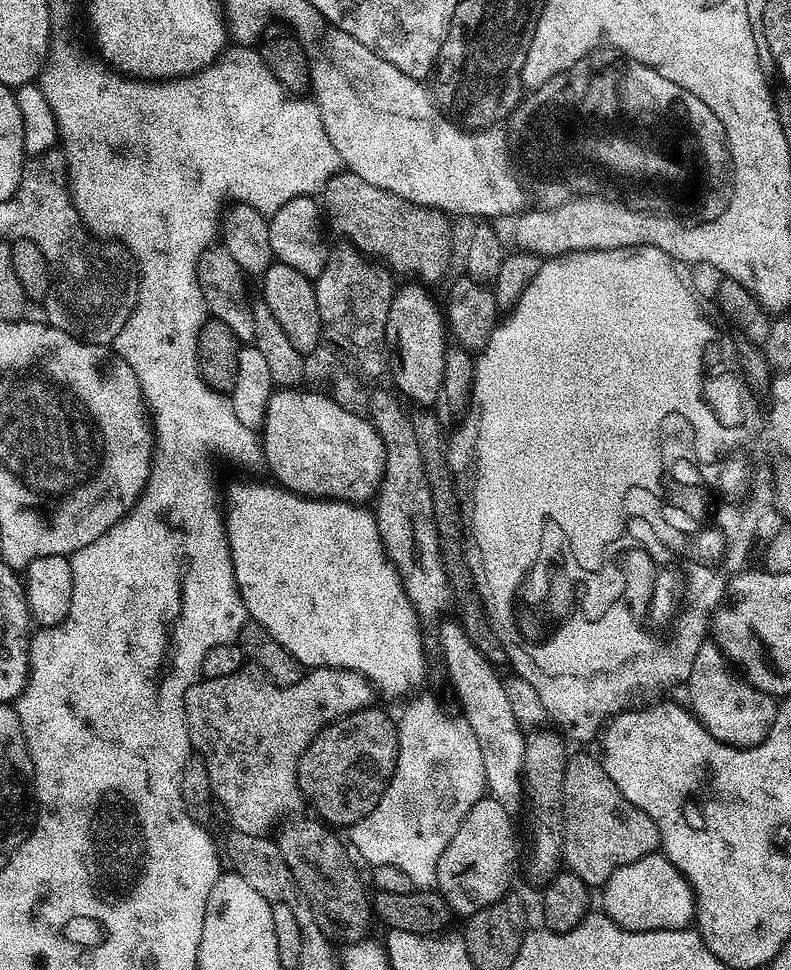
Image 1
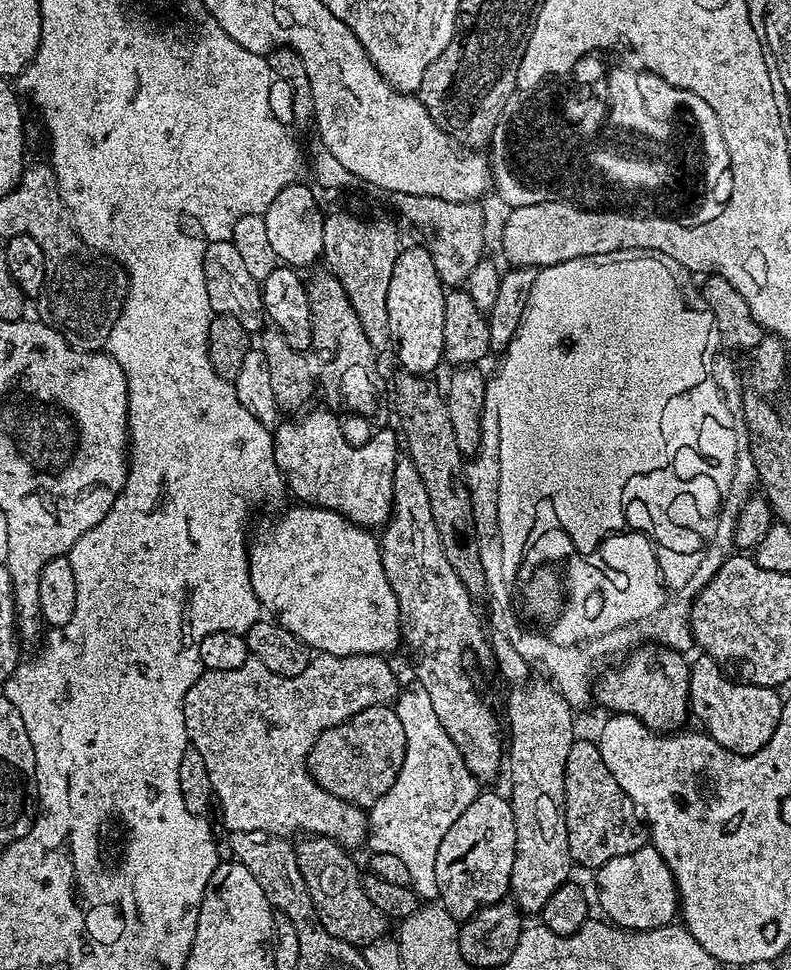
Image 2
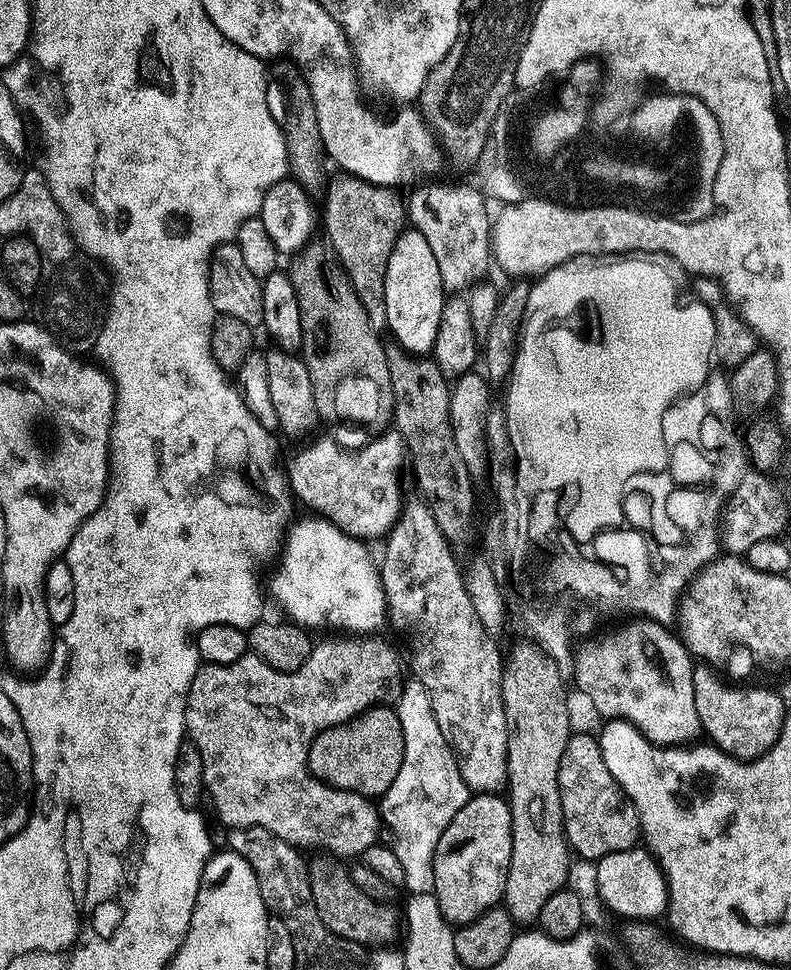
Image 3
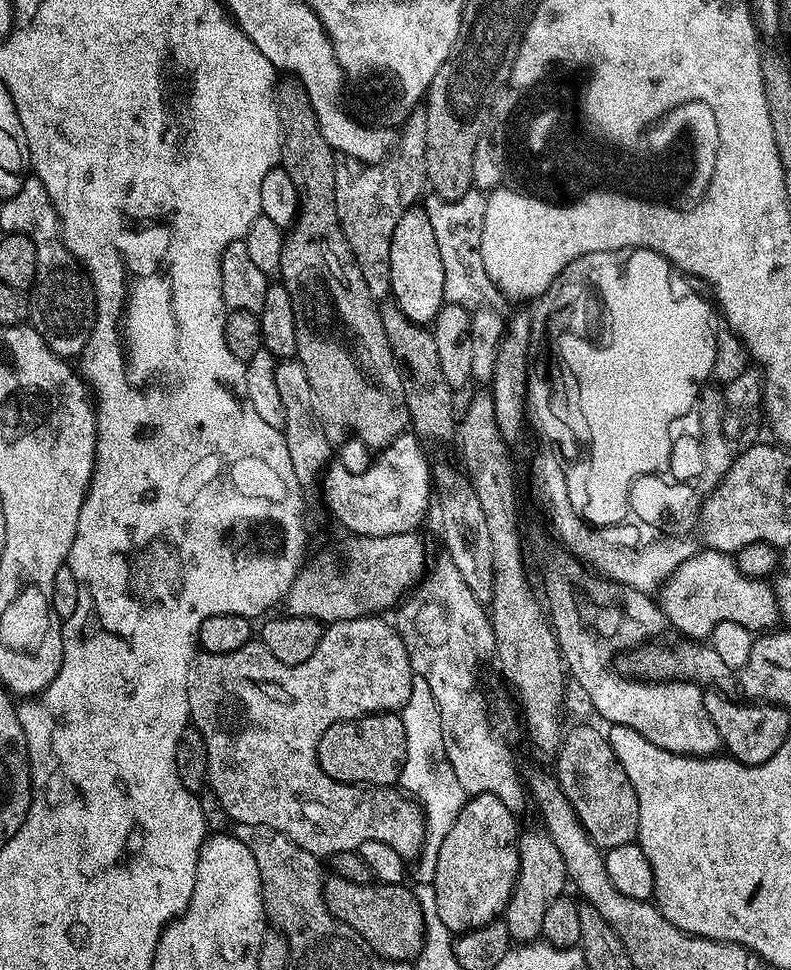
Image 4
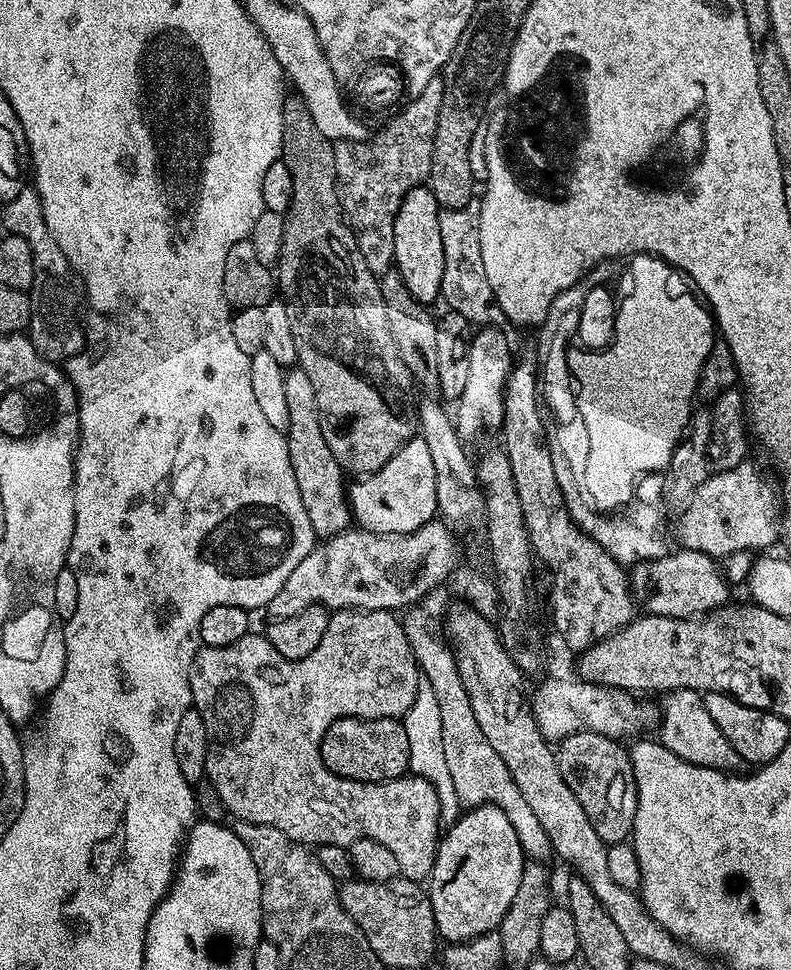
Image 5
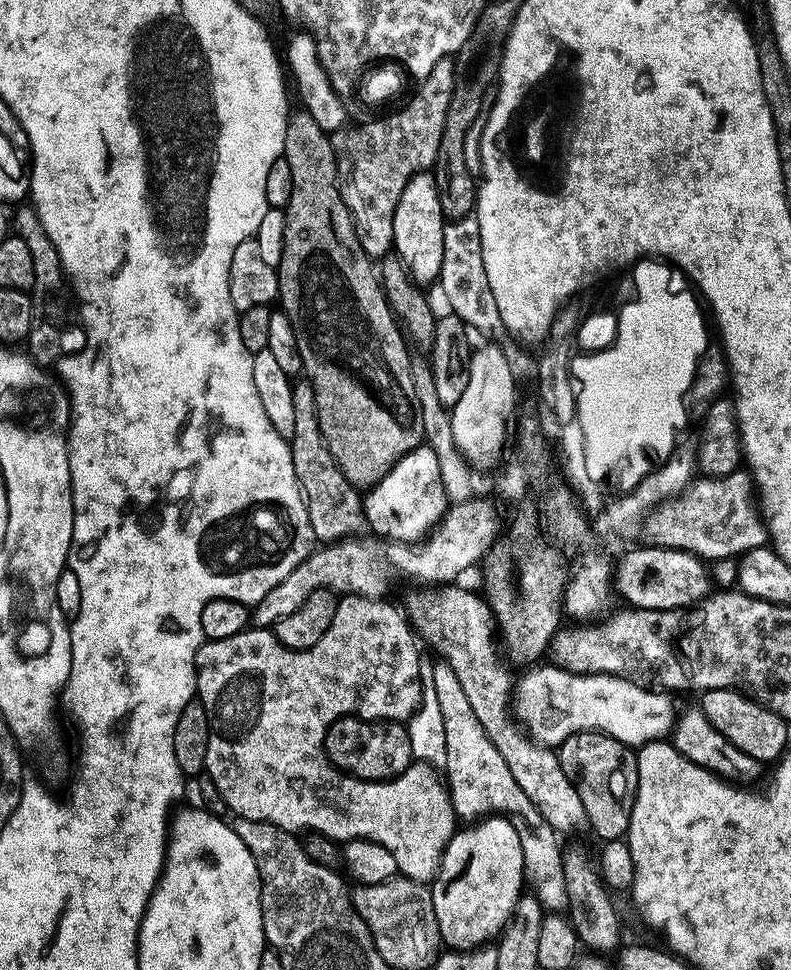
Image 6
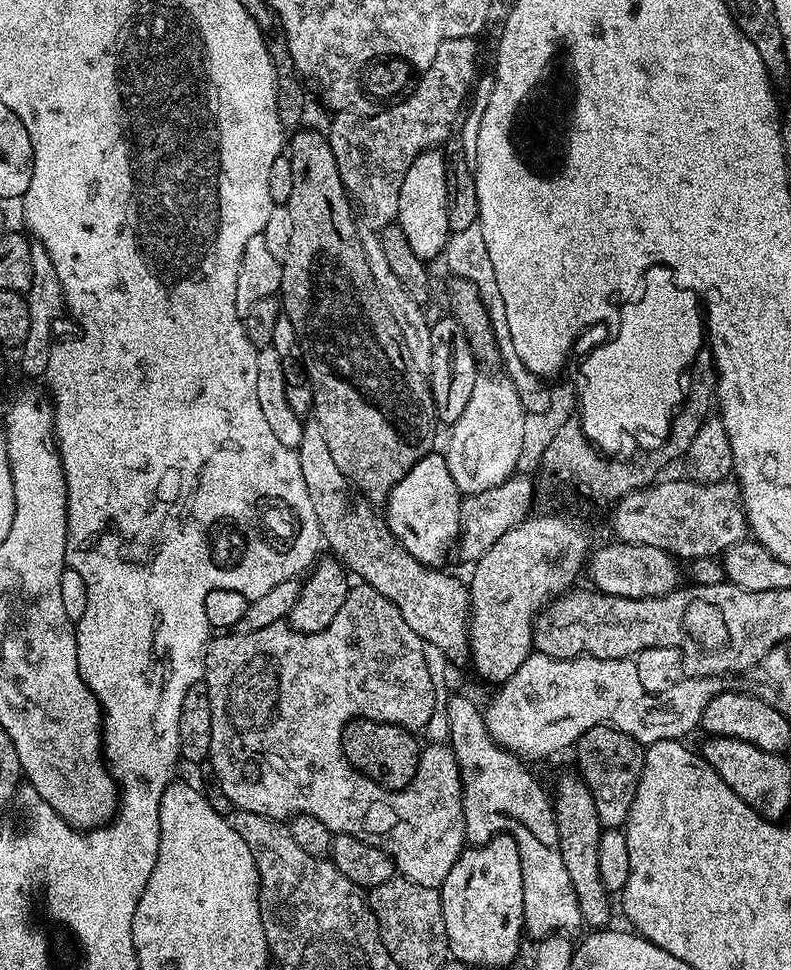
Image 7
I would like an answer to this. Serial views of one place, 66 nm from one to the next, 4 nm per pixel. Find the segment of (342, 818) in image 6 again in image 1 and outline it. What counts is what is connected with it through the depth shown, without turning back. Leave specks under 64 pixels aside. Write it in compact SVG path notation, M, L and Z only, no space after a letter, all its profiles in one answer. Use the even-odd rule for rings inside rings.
M314 668L305 671L304 676L298 683L291 684L285 688L281 688L279 684L273 684L267 678L261 678L259 675L256 676L251 676L248 670L241 670L234 674L226 674L226 678L210 678L209 680L201 678L197 680L195 684L189 686L184 695L184 713L188 723L188 737L192 743L195 755L203 756L206 762L206 770L210 774L210 786L212 787L215 803L219 807L220 804L224 807L224 812L228 815L228 820L232 823L231 827L235 831L259 836L267 833L269 831L267 828L274 827L273 829L275 829L289 815L289 813L287 814L288 808L294 807L299 800L302 800L300 787L296 785L296 771L306 746L310 746L312 739L327 724L333 724L335 720L341 720L350 713L356 713L358 710L369 707L373 703L372 692L374 693L374 684L364 673L351 672L349 668Z

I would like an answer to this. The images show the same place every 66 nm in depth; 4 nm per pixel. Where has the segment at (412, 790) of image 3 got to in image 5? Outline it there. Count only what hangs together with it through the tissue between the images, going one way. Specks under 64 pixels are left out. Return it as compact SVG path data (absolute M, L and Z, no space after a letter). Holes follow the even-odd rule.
M421 675L417 686L416 698L412 706L402 718L406 736L410 743L409 771L413 775L421 776L439 796L441 821L446 824L455 823L459 819L462 805L451 781L450 770L446 765L446 754L442 745L442 716L439 713L438 698L431 689L428 678Z

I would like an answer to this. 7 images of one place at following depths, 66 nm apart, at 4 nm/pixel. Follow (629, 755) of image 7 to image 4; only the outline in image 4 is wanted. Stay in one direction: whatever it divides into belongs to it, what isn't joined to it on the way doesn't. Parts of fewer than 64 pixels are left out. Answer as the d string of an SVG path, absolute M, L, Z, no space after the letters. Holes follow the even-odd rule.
M580 724L569 732L567 729L554 753L554 759L554 775L560 783L562 794L566 794L570 806L574 806L574 814L580 819L589 838L601 850L633 843L640 831L638 798L630 778L626 778L626 770L622 770L610 746L607 735L588 724Z

